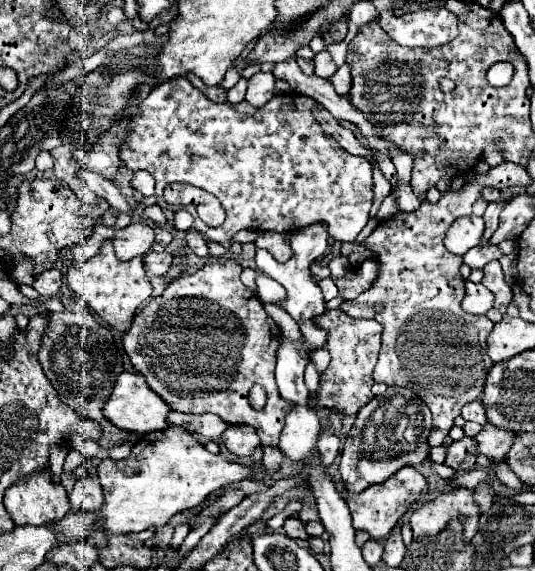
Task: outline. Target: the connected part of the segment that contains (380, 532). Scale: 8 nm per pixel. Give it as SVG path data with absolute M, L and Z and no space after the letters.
M404 467L404 469L398 469L384 483L368 487L364 493L350 495L344 491L344 499L350 507L350 515L354 519L354 529L368 531L372 535L372 539L380 541L390 535L390 531L396 527L400 517L410 509L410 505L416 503L418 497L424 497L426 493L428 493L428 487L426 487L426 479L422 477L422 473L418 473L418 469L414 469L414 467Z

